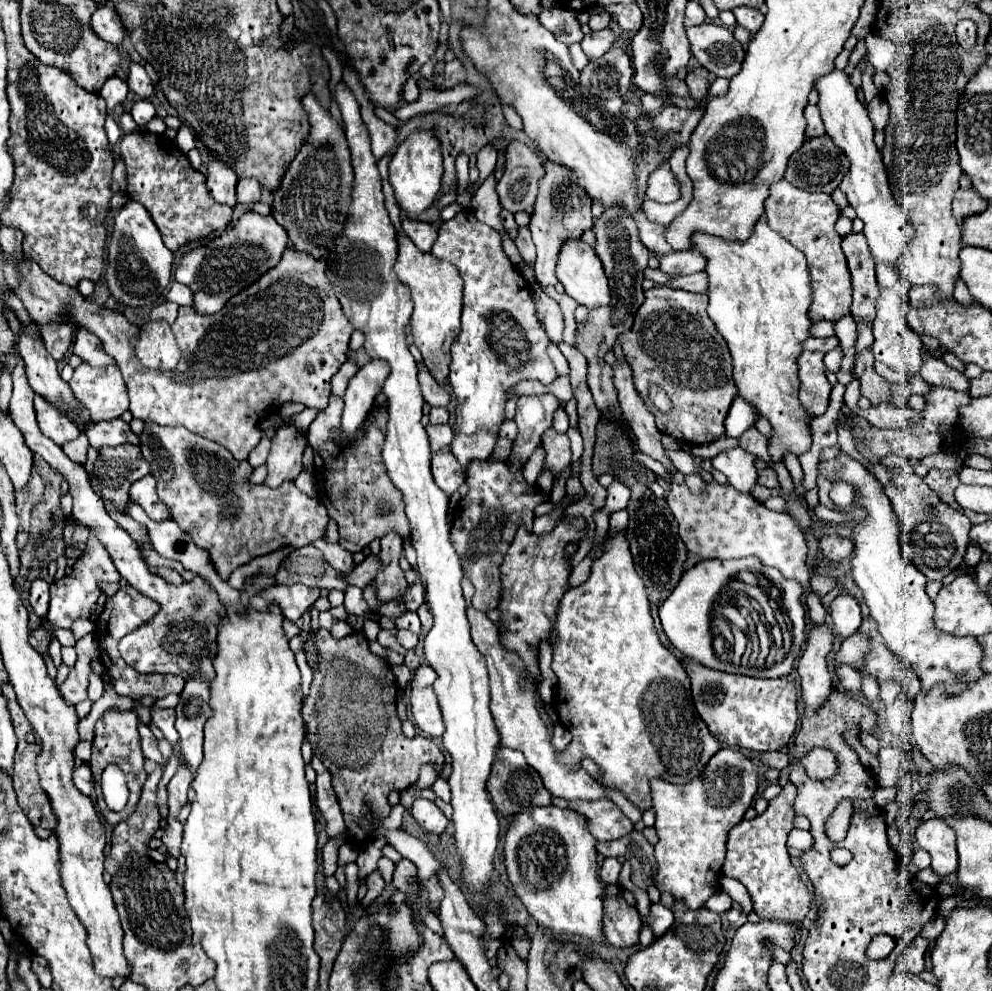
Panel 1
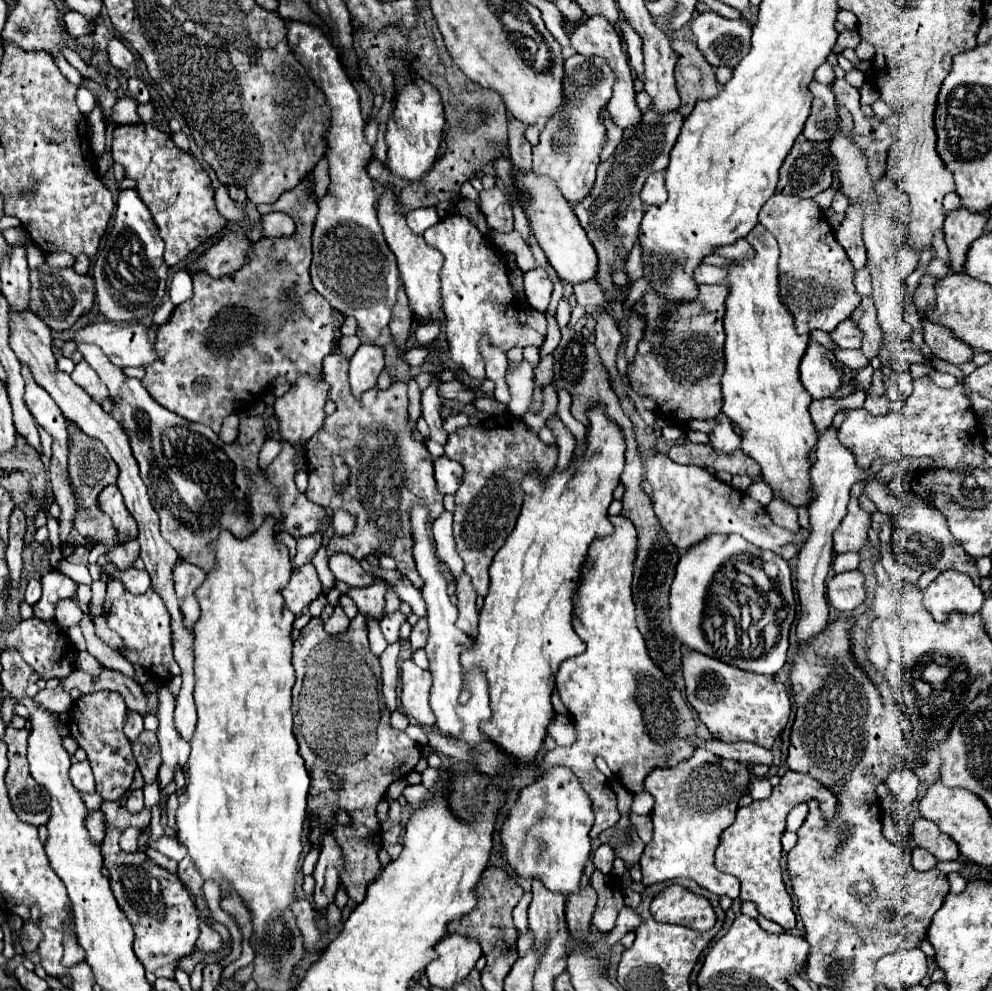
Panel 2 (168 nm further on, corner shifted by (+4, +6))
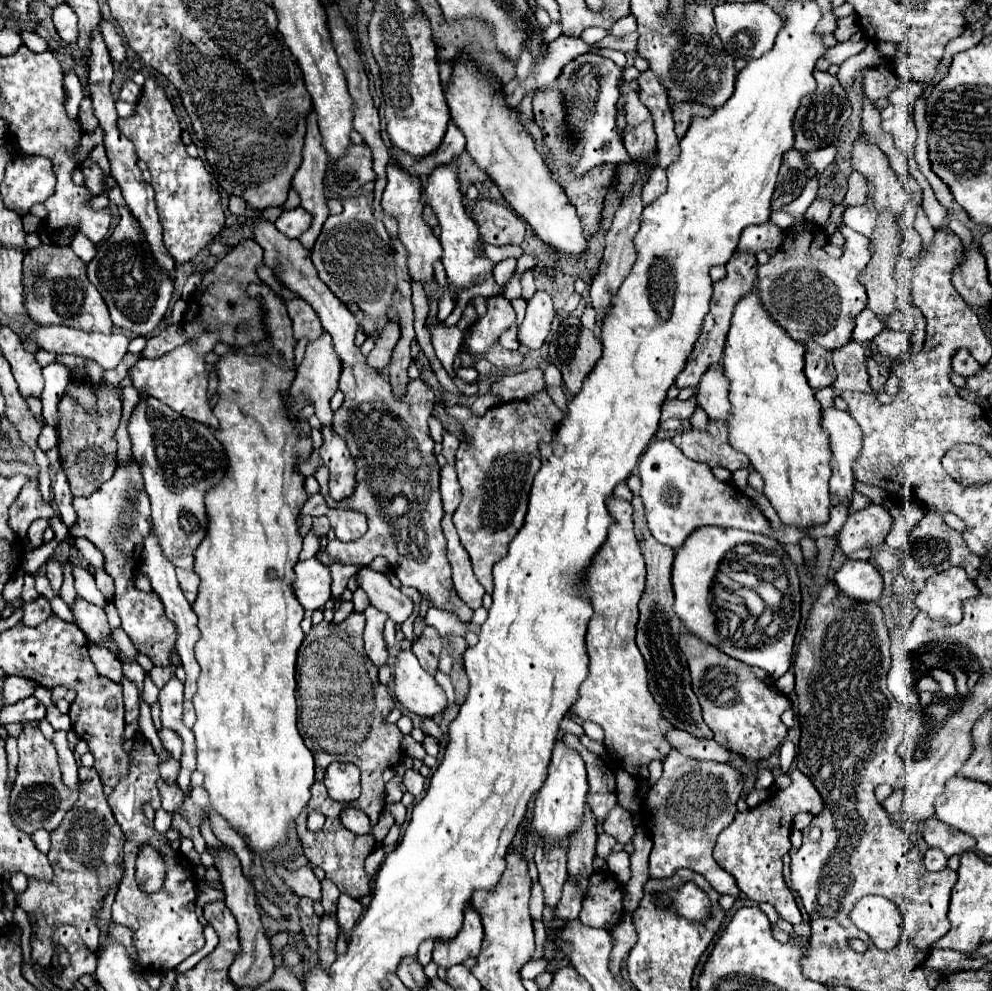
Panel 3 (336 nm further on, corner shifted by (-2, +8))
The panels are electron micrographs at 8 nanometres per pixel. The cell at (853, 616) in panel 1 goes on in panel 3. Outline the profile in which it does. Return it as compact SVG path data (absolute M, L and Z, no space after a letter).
M845 561L835 573L837 589L855 601L879 601L883 579L869 561Z

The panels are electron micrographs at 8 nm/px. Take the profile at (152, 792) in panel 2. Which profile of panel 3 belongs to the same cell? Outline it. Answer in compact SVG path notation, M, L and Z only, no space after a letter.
M157 809L155 811L155 829L159 833L165 833L169 829L169 825L171 825L171 813L167 813L163 809Z

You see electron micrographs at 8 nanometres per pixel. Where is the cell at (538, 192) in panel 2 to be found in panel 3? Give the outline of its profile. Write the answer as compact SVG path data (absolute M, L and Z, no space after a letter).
M465 59L463 65L459 63L459 67L453 67L453 81L445 97L451 111L451 121L463 131L467 139L467 153L475 159L475 163L479 163L483 171L487 171L509 205L531 225L543 243L569 257L587 253L587 241L583 237L581 219L575 207L567 199L563 187L555 183L551 169L535 147L533 137L521 129L517 111L505 107L499 91L499 81L483 81L483 71L479 77L475 75L471 59Z

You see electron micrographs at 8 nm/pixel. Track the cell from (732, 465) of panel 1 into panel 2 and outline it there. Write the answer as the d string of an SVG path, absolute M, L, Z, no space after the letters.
M723 413L715 417L715 429L709 433L709 439L717 451L725 451L725 453L737 451L741 443L741 437L733 431L733 423Z

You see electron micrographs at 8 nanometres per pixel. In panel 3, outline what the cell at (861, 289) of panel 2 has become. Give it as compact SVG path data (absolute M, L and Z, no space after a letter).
M871 203L859 205L859 207L847 207L843 213L843 223L851 229L857 229L861 235L869 239L869 251L873 251L873 229L877 223L875 211L871 211Z

